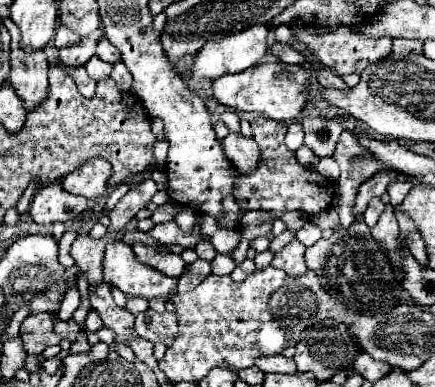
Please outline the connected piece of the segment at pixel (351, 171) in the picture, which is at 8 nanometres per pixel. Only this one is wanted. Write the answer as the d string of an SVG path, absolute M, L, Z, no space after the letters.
M342 132L334 150L334 160L340 166L340 178L336 182L336 196L332 206L340 214L340 228L354 224L354 198L358 186L378 172L378 164L368 150L364 150L350 132Z

